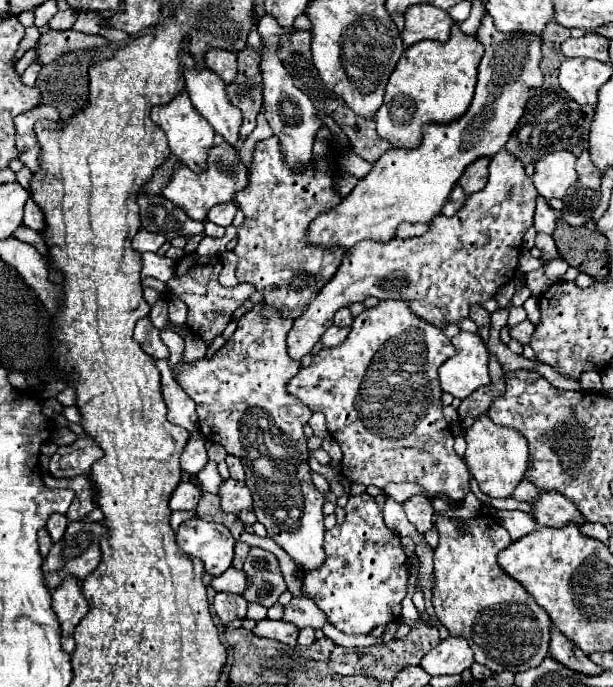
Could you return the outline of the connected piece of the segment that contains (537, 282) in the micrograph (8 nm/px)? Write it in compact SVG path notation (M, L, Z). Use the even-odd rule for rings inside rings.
M541 267L539 271L533 271L533 273L527 275L527 287L531 289L531 293L533 293L535 297L543 295L543 291L547 291L547 287L551 287L551 281L545 277L543 267Z

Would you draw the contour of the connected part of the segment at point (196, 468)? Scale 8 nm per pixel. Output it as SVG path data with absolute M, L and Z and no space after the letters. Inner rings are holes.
M191 437L183 455L181 455L181 469L187 473L199 473L207 465L207 453L205 453L205 439L203 437Z

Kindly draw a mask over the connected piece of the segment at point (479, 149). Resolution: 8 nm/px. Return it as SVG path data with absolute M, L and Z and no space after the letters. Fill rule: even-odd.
M487 11L481 17L477 29L477 41L485 47L485 55L479 63L479 79L475 97L467 113L449 125L423 127L423 141L417 151L389 149L373 169L359 179L355 189L341 199L341 203L319 215L307 229L307 245L323 249L341 247L349 251L361 241L387 243L395 237L399 223L431 223L447 203L447 195L463 175L465 167L479 157L491 157L499 153L513 129L517 127L527 99L543 83L539 69L541 37L511 39L511 35L495 29Z

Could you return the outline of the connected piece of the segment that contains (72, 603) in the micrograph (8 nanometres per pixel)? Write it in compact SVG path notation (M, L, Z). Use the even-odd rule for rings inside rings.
M67 575L67 579L63 579L63 583L59 583L59 587L53 591L53 609L59 617L61 623L61 645L67 653L73 653L75 643L73 643L73 631L77 627L77 623L85 617L85 613L89 611L89 603L81 593L81 581Z

